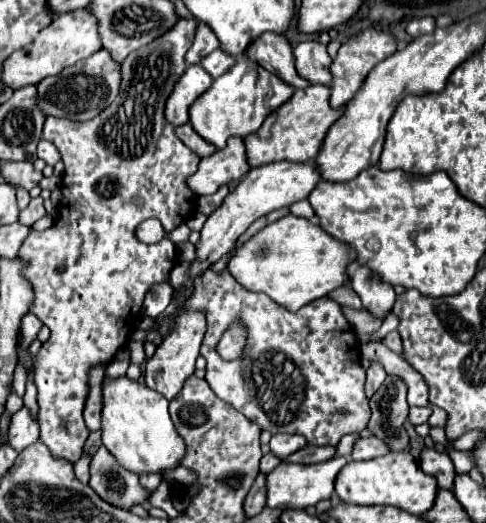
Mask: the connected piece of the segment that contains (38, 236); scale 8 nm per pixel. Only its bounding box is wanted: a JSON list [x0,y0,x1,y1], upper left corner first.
[19,17,201,463]

